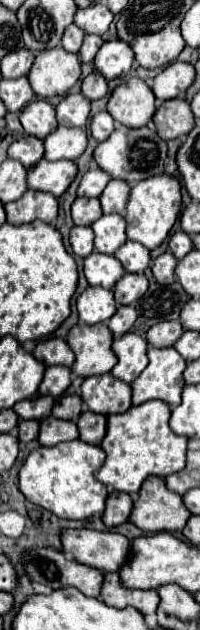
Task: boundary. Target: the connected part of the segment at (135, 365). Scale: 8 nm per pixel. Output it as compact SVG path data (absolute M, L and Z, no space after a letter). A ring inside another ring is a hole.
M127 332L113 342L113 350L119 362L111 374L131 384L147 366L147 340L135 332Z

